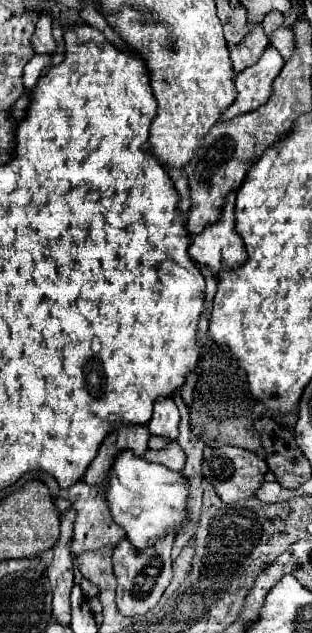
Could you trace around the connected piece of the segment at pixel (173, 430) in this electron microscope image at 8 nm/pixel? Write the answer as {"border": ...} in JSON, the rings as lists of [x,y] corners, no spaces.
{"border":[[[157,398],[153,404],[153,418],[147,424],[149,432],[153,436],[165,436],[175,440],[177,438],[177,426],[179,426],[179,410],[173,402],[173,398]]]}

